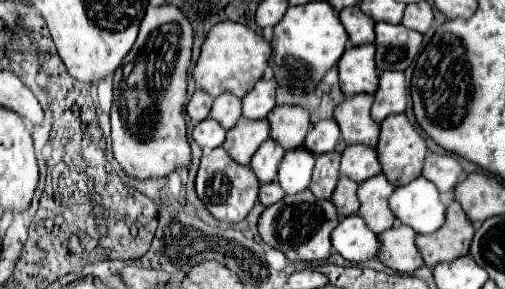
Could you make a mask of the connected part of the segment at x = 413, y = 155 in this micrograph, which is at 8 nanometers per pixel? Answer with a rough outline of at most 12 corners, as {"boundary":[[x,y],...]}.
{"boundary":[[405,114],[381,122],[377,154],[393,186],[423,172],[427,144]]}

